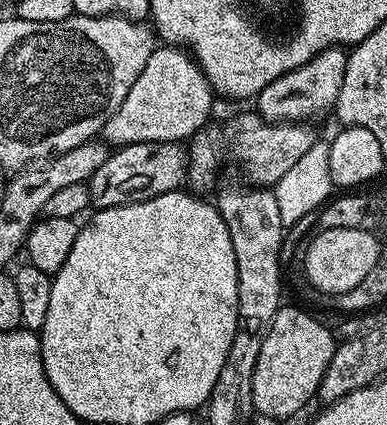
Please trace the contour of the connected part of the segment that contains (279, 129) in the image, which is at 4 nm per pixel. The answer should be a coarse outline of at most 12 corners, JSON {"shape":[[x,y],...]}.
{"shape":[[244,113],[240,163],[274,187],[318,140],[308,123]]}

